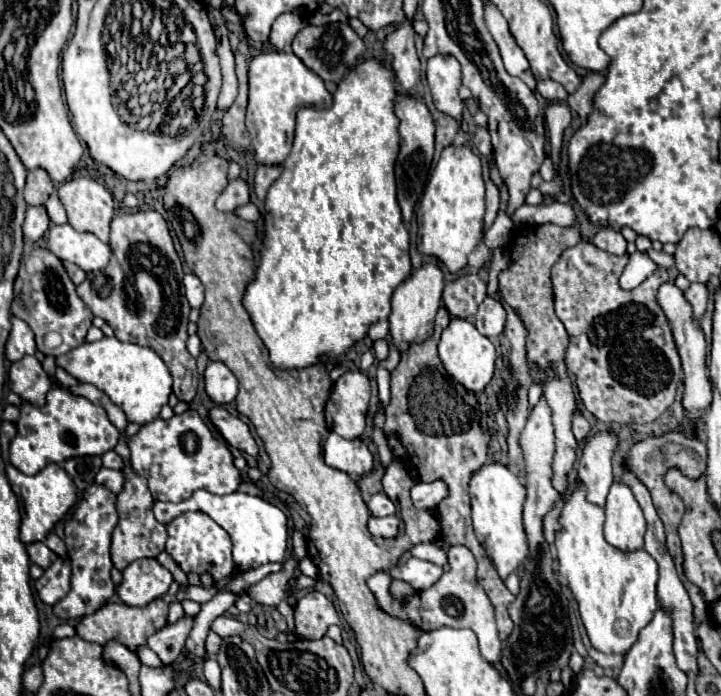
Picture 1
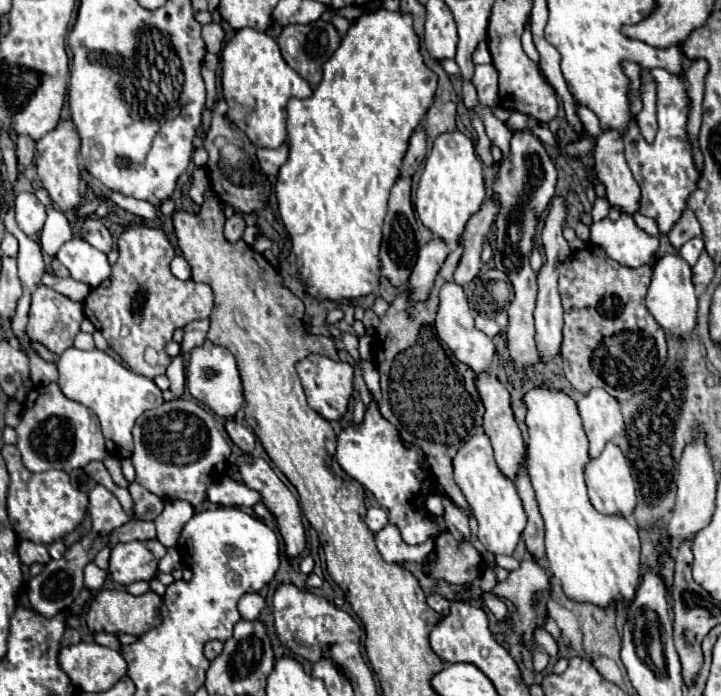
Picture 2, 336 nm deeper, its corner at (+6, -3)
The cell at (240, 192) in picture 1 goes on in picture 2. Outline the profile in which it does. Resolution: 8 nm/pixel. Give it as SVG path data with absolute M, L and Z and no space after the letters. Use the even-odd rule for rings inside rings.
M236 212L230 220L226 220L226 226L224 226L224 238L228 242L238 242L242 238L242 232L246 228L246 222L242 218L240 212Z

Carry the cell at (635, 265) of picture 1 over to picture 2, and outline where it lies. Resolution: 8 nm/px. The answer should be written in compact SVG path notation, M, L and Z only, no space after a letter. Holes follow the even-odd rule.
M620 214L616 222L610 218L594 222L590 226L590 242L602 246L612 260L630 268L654 264L658 252L658 236L640 230L626 214Z

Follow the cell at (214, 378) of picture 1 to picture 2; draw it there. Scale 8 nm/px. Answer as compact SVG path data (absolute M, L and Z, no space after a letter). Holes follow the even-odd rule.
M206 340L202 346L196 346L190 352L190 362L186 370L186 388L188 392L202 404L206 404L214 414L222 418L234 418L240 410L244 396L242 396L242 382L236 368L236 360L232 352L224 346L216 346L210 340Z

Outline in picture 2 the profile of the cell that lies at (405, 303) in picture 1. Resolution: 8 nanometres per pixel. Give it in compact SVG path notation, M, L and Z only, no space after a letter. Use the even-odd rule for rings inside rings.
M432 238L430 242L426 242L422 248L420 248L420 254L418 254L418 262L414 266L414 272L410 276L410 296L412 300L426 300L432 284L434 284L434 278L440 270L440 266L444 264L446 256L448 256L450 248L444 240L440 238Z

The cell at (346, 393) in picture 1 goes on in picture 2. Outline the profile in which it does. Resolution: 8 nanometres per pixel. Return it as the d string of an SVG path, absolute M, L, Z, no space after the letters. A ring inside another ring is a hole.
M308 354L296 364L308 404L326 420L340 420L348 410L348 400L354 392L354 366L348 362L334 362L322 354Z

